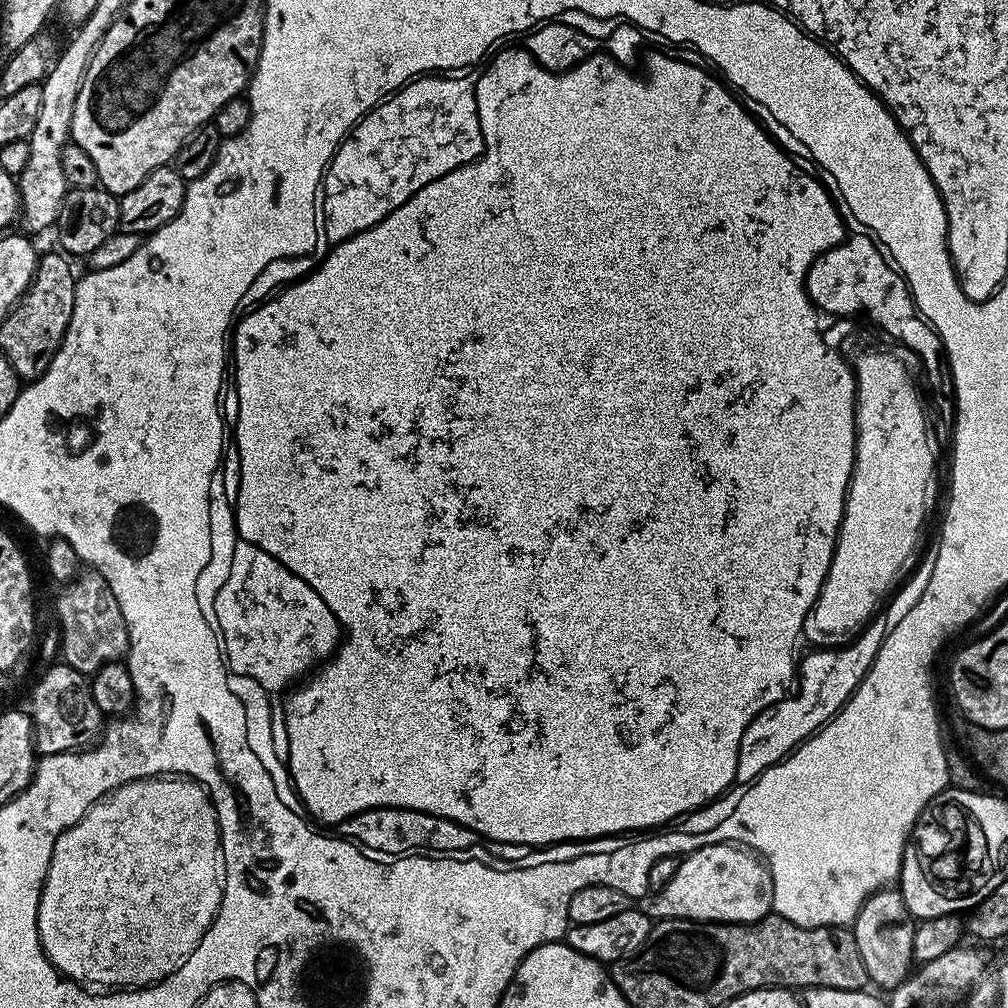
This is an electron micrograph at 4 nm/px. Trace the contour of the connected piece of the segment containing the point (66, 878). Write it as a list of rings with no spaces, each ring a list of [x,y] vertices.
[[[178,775],[150,776],[147,780],[135,780],[115,788],[113,792],[92,805],[88,813],[79,822],[67,828],[54,842],[50,866],[46,870],[44,885],[38,902],[38,934],[40,945],[48,961],[73,980],[85,992],[104,993],[109,989],[108,982],[108,948],[116,948],[116,964],[164,964],[164,972],[174,974],[190,954],[202,942],[206,930],[214,922],[224,902],[224,882],[226,879],[226,857],[224,846],[220,842],[220,823],[216,817],[216,808],[203,784]]]

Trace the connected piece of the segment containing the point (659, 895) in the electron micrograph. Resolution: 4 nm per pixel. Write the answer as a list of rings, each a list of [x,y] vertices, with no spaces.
[[[725,842],[706,844],[687,853],[680,860],[678,873],[662,890],[639,897],[638,910],[651,920],[751,924],[769,915],[772,904],[773,878],[767,865],[747,849]]]

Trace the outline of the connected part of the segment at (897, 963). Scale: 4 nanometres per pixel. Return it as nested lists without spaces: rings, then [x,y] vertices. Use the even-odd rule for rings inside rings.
[[[895,887],[882,888],[864,900],[850,930],[854,934],[854,942],[858,942],[858,954],[862,954],[862,962],[866,962],[866,974],[873,985],[885,990],[897,988],[913,971],[917,925],[902,894]]]

